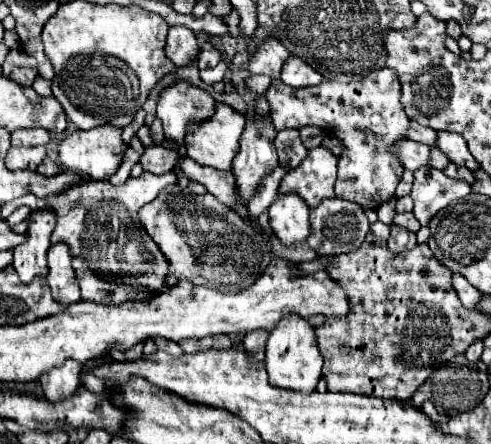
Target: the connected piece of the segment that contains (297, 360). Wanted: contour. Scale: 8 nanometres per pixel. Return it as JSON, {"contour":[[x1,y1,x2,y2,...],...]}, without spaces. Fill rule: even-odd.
{"contour":[[286,315,280,319,280,323,270,331,270,337,266,341,266,371,268,371,268,383,280,389,292,389,310,393,316,389,320,381,320,369,322,369,322,355,316,345,316,333,314,327,298,317,298,315]]}

